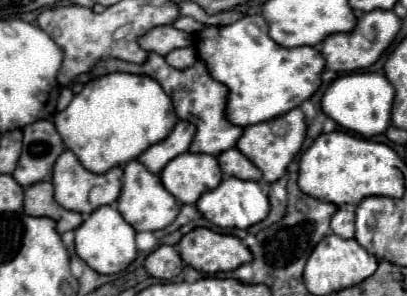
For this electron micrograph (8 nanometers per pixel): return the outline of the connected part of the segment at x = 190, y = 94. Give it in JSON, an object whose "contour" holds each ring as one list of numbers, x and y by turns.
{"contour":[[149,53,147,61,141,65,135,63,127,63,121,59,105,59,105,61,97,61,97,65,91,69,93,77,103,77,107,73,113,71,125,71,125,73,141,73,141,75,149,75,155,81,159,81,159,85,165,89,165,93,171,97,173,101,173,109,175,115,183,121,189,121,197,127,197,133,191,141,189,151,191,153,209,153,209,155,219,155,225,149,231,149,237,139,241,137,243,129,237,125,231,125,225,119,225,101,227,101,227,87,215,79,211,79,211,75,207,73,207,65,205,61,195,61,195,65,191,65,189,69,173,69,171,65,165,63,165,59,157,53]]}

